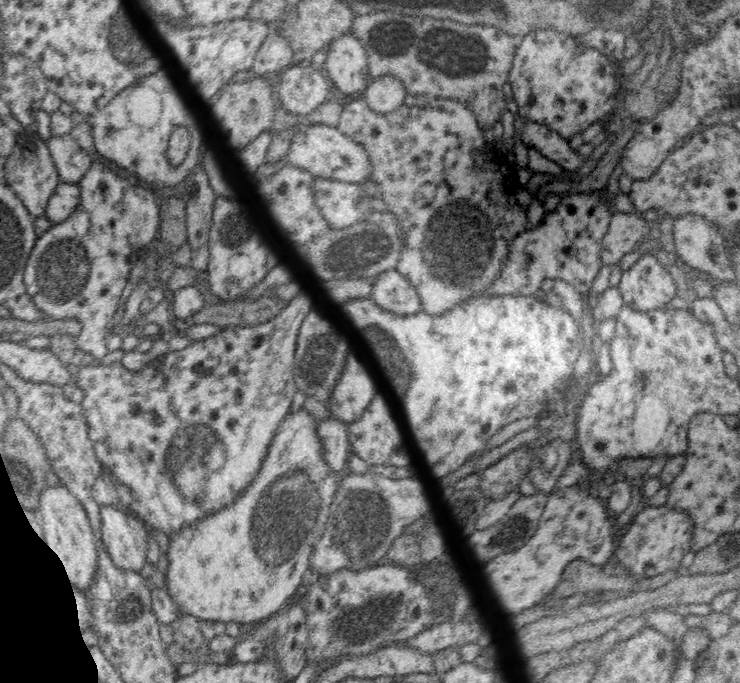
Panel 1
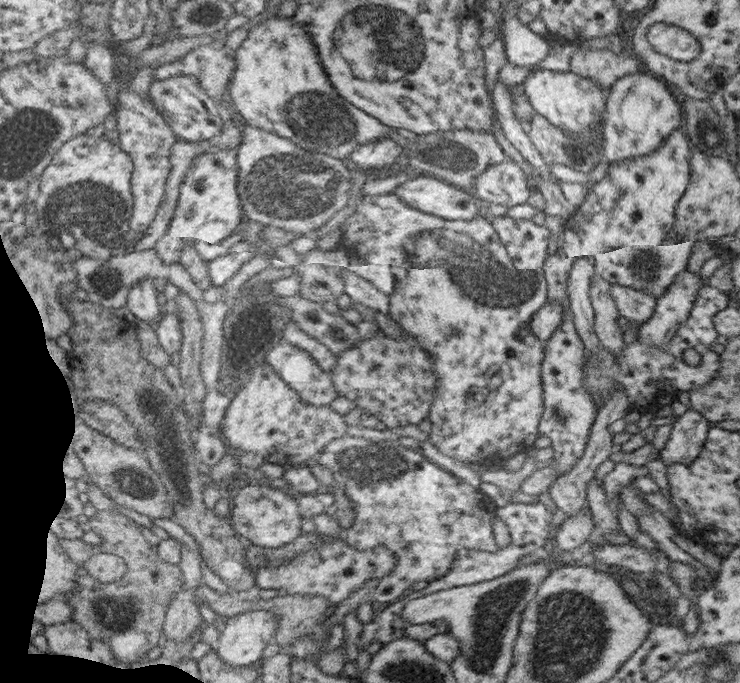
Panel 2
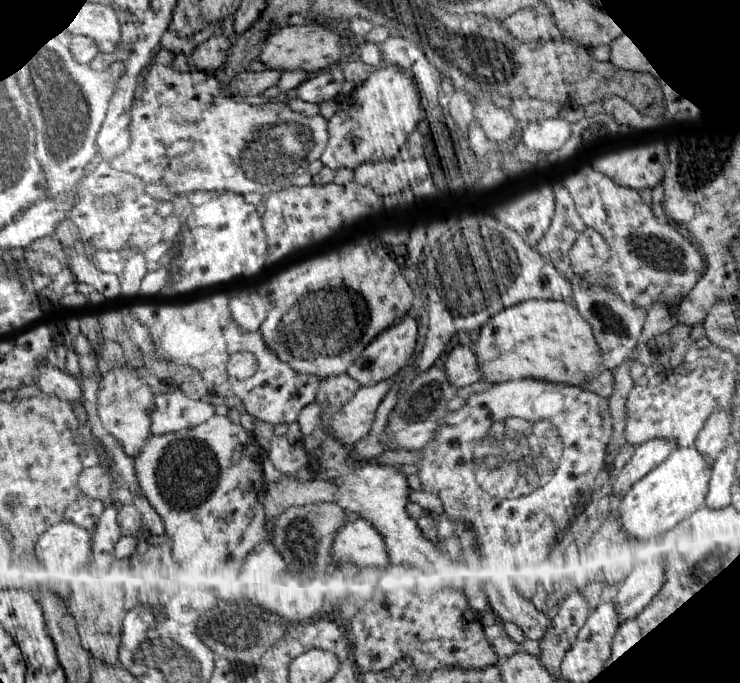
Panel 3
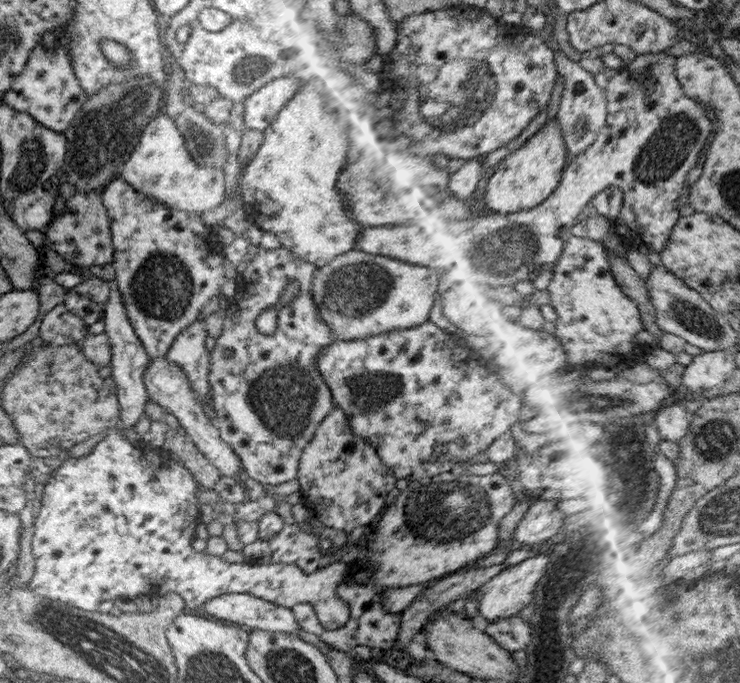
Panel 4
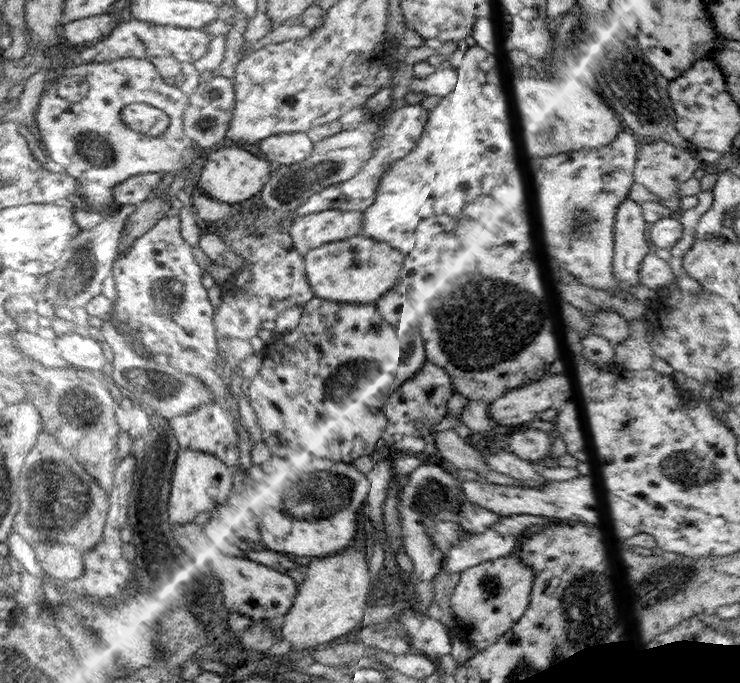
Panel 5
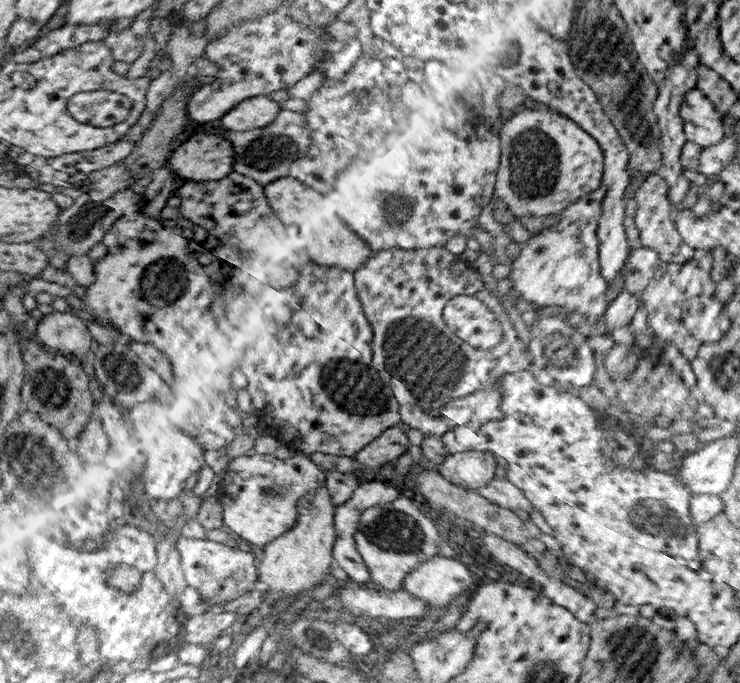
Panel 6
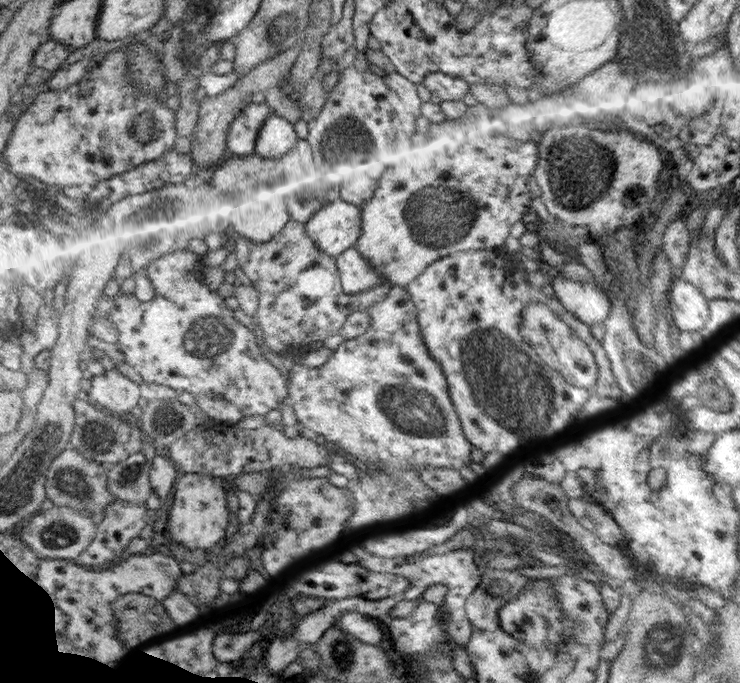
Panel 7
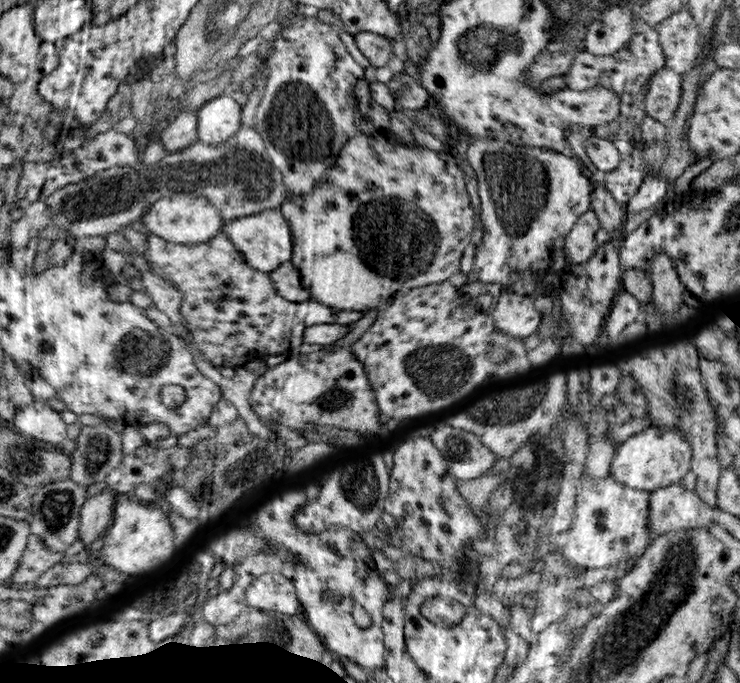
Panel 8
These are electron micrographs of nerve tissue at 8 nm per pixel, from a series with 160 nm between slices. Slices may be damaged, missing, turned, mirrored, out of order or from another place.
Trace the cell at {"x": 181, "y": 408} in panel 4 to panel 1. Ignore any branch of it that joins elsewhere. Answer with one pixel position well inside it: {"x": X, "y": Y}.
{"x": 322, "y": 147}

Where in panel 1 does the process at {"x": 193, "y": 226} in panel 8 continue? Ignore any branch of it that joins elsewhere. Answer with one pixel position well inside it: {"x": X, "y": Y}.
{"x": 248, "y": 563}

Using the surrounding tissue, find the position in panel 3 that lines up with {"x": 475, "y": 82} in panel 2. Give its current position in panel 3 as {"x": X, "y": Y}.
{"x": 421, "y": 494}

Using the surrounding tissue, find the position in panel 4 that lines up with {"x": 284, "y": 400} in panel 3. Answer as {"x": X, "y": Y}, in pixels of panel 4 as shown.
{"x": 272, "y": 261}

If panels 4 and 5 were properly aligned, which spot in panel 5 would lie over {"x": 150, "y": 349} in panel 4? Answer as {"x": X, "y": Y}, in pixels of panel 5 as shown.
{"x": 596, "y": 271}

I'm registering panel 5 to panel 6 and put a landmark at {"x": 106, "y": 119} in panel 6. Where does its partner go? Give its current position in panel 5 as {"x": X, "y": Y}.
{"x": 147, "y": 137}

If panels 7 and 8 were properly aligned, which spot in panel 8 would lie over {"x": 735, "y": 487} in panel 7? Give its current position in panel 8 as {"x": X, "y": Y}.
{"x": 665, "y": 477}

